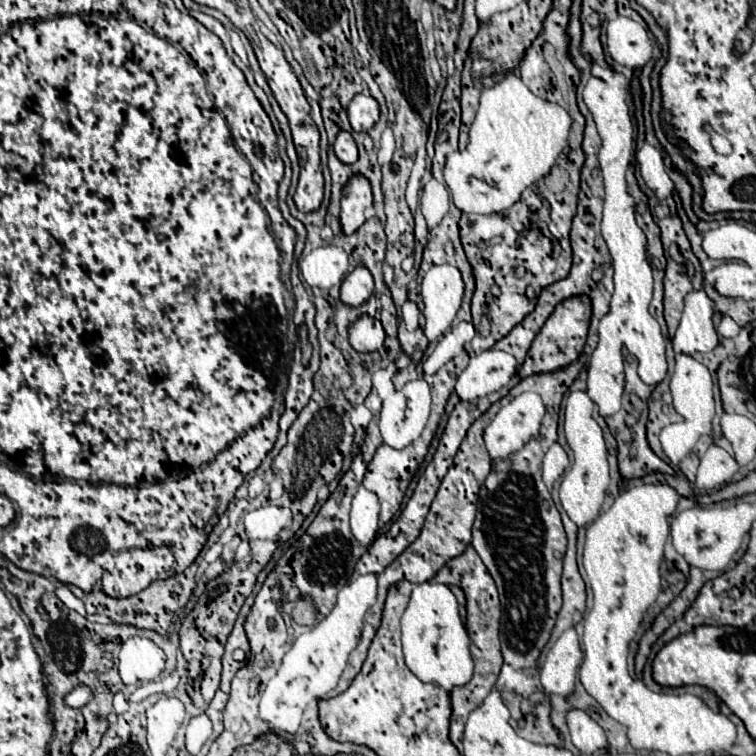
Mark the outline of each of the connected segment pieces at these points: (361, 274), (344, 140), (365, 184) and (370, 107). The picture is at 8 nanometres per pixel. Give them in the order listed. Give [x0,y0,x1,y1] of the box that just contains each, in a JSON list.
[[341,267,373,307],[333,131,357,165],[341,175,373,235],[347,93,379,131]]

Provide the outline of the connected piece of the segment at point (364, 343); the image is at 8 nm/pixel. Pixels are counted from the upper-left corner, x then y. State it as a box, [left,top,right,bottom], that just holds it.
[349,315,385,353]

